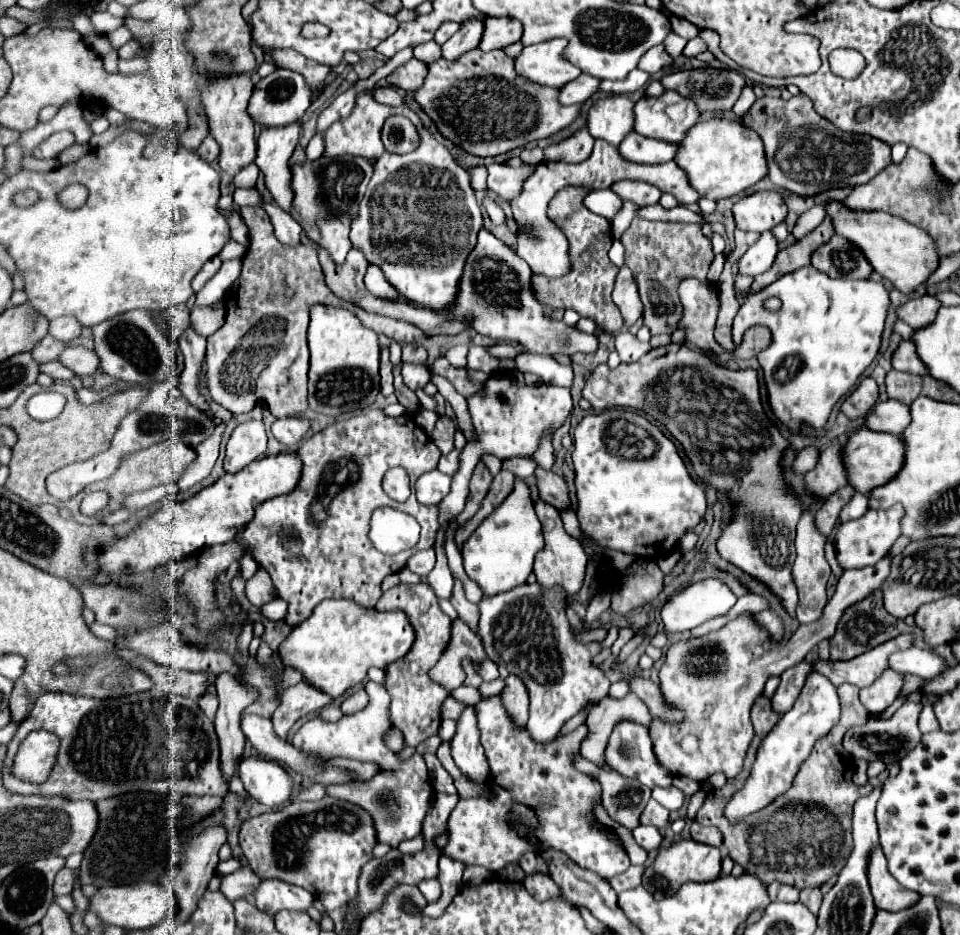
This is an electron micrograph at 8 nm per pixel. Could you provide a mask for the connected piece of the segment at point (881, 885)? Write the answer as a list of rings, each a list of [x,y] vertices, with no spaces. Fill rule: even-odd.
[[[876,848],[874,856],[870,856],[870,872],[868,872],[872,896],[876,908],[882,908],[886,912],[900,912],[902,908],[914,906],[922,896],[916,892],[910,892],[902,888],[894,876],[890,876],[886,858],[882,856],[882,850]]]

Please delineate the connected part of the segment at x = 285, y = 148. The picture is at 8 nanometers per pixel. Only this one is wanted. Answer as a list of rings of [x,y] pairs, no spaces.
[[[300,122],[282,128],[262,128],[258,136],[256,166],[266,176],[266,188],[274,196],[276,204],[284,210],[292,210],[290,192],[290,168],[288,160],[300,138]]]

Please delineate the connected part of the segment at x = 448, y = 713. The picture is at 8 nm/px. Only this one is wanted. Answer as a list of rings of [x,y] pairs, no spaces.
[[[447,697],[441,707],[441,718],[457,720],[464,708],[465,704],[458,702],[453,697]]]

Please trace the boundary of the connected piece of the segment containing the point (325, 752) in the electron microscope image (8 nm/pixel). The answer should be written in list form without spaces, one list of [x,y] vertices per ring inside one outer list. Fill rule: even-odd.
[[[366,682],[366,692],[370,696],[370,702],[364,710],[352,714],[352,716],[342,716],[338,722],[324,722],[318,716],[308,720],[300,728],[300,732],[294,736],[294,748],[300,752],[306,752],[308,756],[348,756],[352,760],[360,762],[374,762],[378,764],[380,772],[366,780],[366,782],[356,782],[356,784],[330,784],[326,786],[326,796],[346,800],[352,804],[358,804],[364,808],[374,822],[376,830],[376,840],[378,844],[388,844],[390,848],[398,848],[400,842],[410,840],[420,834],[422,830],[422,820],[426,816],[426,810],[430,806],[430,800],[434,796],[434,788],[430,786],[428,778],[428,768],[424,764],[424,758],[414,752],[410,758],[402,760],[396,752],[392,752],[384,736],[392,728],[390,722],[390,696],[386,688]]]

